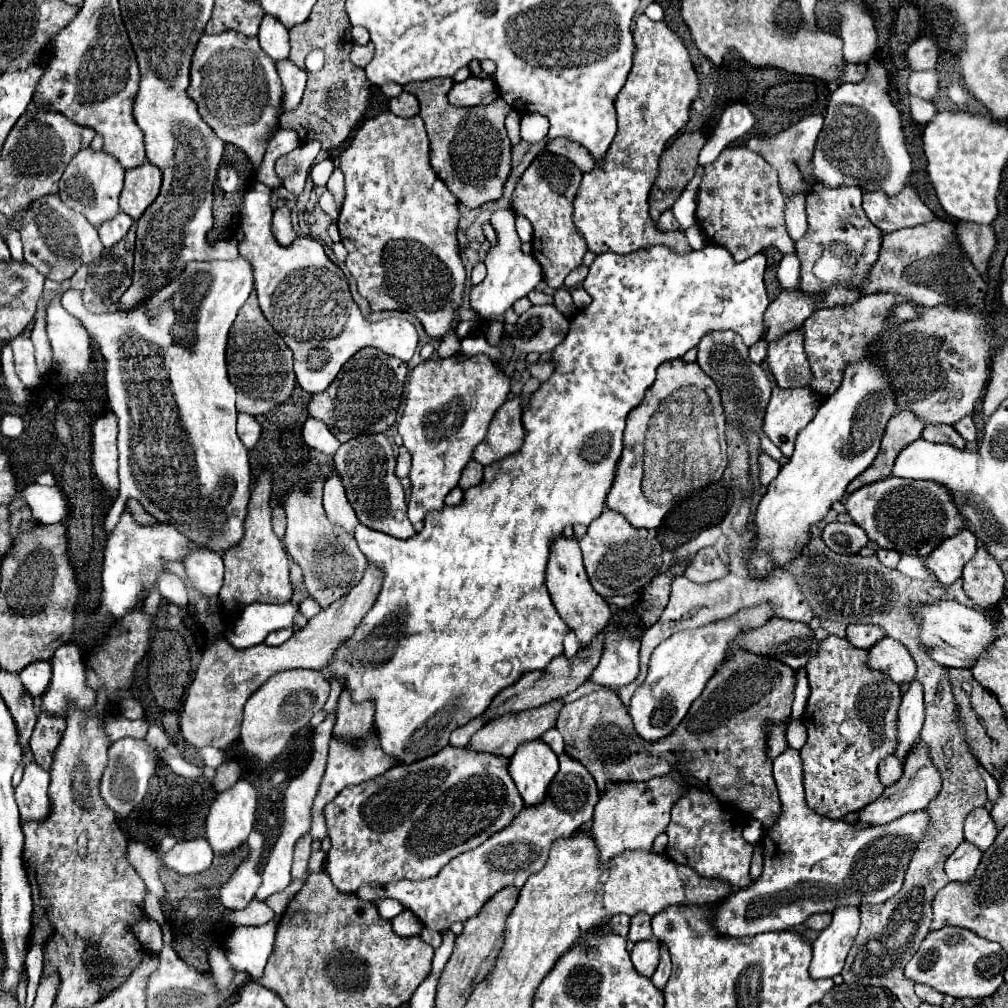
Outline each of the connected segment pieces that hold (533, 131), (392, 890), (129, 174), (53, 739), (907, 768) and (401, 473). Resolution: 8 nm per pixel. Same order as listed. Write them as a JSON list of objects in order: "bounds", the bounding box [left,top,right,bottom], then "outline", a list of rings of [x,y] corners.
[{"bounds":[520,112,548,144],"outline":[[[526,112],[522,114],[522,124],[520,124],[520,136],[522,140],[536,144],[540,140],[544,140],[548,134],[548,120],[546,116],[538,114],[538,112]]]},{"bounds":[356,754,600,932],"outline":[[[562,754],[560,756],[560,772],[554,776],[546,802],[538,806],[526,806],[520,816],[502,832],[496,832],[486,844],[474,848],[474,852],[466,852],[456,856],[430,880],[400,880],[388,884],[364,884],[358,888],[356,896],[366,902],[376,902],[382,898],[398,900],[406,910],[414,912],[418,920],[436,932],[446,932],[454,922],[466,922],[476,916],[480,908],[502,888],[514,886],[522,890],[524,882],[540,872],[540,868],[548,860],[548,852],[558,838],[570,838],[578,832],[586,822],[592,820],[594,806],[600,794],[590,772],[574,758]]]},{"bounds":[120,162,162,220],"outline":[[[150,162],[126,170],[124,190],[120,194],[120,210],[138,220],[148,208],[148,204],[156,200],[160,184],[162,184],[162,172]]]},{"bounds":[30,714,66,772],"outline":[[[40,714],[34,734],[30,738],[30,748],[34,754],[34,762],[42,766],[46,772],[50,772],[52,764],[52,754],[56,746],[62,740],[62,734],[66,730],[66,720],[62,718],[52,718],[50,714]]]},{"bounds":[858,742,942,826],"outline":[[[918,742],[906,762],[904,762],[904,774],[902,778],[884,788],[884,792],[878,796],[878,800],[866,804],[866,808],[862,808],[858,812],[858,826],[882,826],[882,824],[890,824],[894,820],[898,820],[900,816],[908,814],[908,812],[916,812],[916,810],[924,810],[928,806],[928,802],[938,794],[938,788],[942,784],[942,778],[938,778],[938,768],[934,768],[934,764],[930,764],[930,756],[926,756],[926,746],[922,742]]]},{"bounds":[396,446,412,478],"outline":[[[400,446],[398,450],[400,450],[400,452],[398,452],[396,476],[398,476],[398,478],[404,478],[404,476],[408,476],[408,472],[410,472],[410,466],[412,466],[412,462],[410,462],[410,452],[408,452],[404,446]]]}]

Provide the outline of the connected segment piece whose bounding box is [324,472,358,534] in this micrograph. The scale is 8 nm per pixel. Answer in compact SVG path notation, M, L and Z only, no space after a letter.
M332 472L332 476L326 480L324 486L324 508L328 518L334 524L340 524L342 528L346 528L346 532L354 532L358 518L346 498L346 488L342 484L342 478L338 476L338 472Z

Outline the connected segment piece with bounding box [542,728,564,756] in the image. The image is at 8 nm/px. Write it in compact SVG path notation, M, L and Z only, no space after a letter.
M556 728L546 731L542 736L542 740L544 740L558 756L564 752L564 742L562 742L562 736L560 736L560 732L558 732Z

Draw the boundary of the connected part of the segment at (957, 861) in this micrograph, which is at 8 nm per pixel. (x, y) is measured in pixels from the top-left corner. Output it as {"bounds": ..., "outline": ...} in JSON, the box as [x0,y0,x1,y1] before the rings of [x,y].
{"bounds":[946,840,982,882],"outline":[[[964,840],[956,848],[956,852],[946,860],[948,878],[954,882],[968,882],[980,864],[980,856],[982,856],[982,852],[974,844]]]}

